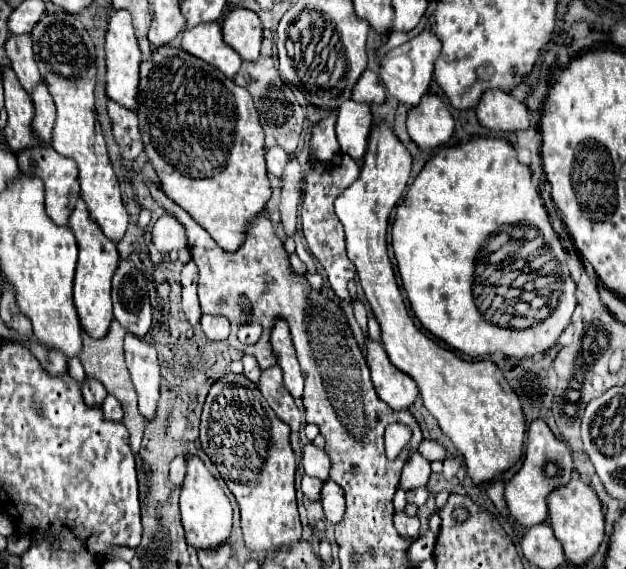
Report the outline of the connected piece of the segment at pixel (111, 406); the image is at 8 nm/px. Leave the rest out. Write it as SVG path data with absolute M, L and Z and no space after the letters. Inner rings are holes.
M107 395L107 399L105 399L105 403L101 405L101 409L103 409L103 415L105 415L105 419L109 419L109 421L123 421L123 411L121 411L121 405L119 405L119 401L113 397L113 395Z

